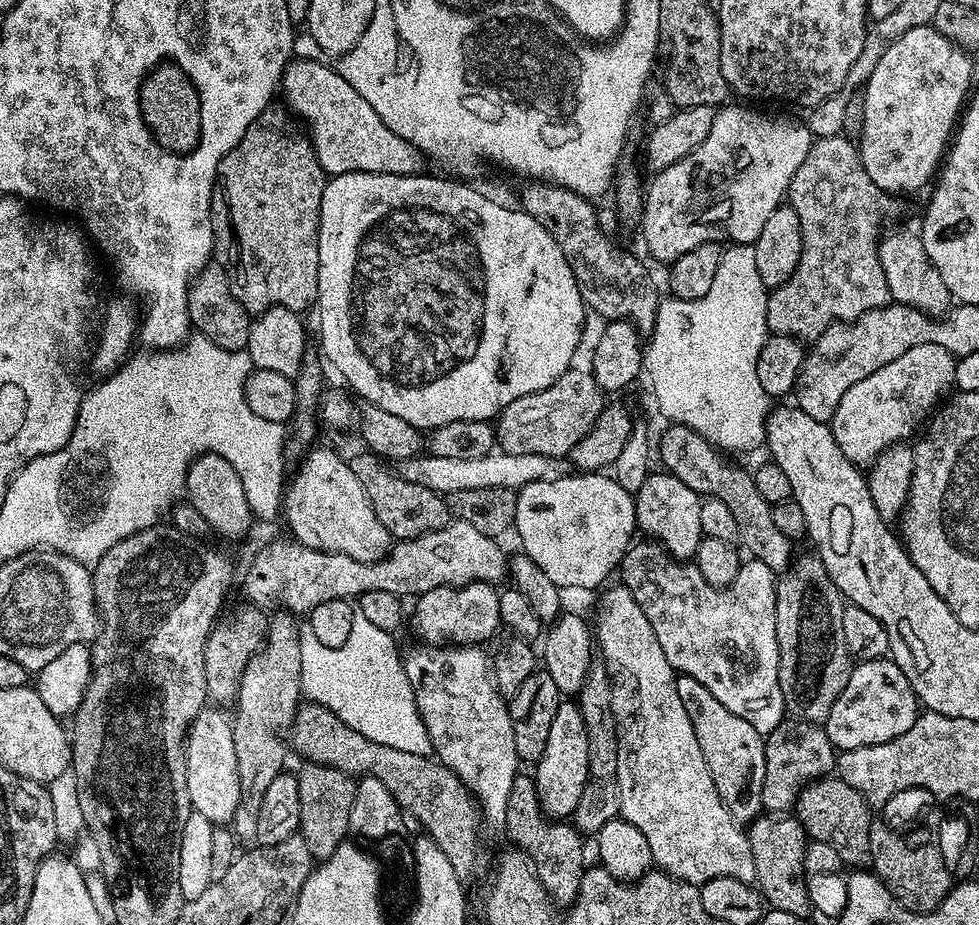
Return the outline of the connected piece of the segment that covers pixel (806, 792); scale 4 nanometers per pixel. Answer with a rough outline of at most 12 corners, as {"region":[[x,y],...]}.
{"region":[[821,778],[794,816],[845,865],[870,860],[872,812],[844,780]]}

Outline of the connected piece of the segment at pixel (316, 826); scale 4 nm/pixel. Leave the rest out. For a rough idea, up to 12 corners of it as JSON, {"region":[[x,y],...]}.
{"region":[[308,762],[298,834],[313,861],[349,839],[357,781]]}

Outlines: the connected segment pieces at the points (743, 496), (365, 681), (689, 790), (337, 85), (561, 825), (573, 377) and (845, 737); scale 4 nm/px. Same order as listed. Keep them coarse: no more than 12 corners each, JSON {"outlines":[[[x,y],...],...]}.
{"outlines":[[[669,423],[663,471],[734,514],[743,551],[777,574],[793,541],[749,469],[702,434]],[[301,627],[302,692],[358,734],[426,756],[393,633]],[[605,587],[620,816],[685,884],[756,879],[642,606]],[[293,58],[283,103],[329,177],[415,176],[398,138],[333,65]],[[531,775],[506,798],[506,836],[557,905],[586,871],[581,833],[548,817]],[[573,366],[514,398],[495,421],[499,451],[567,457],[606,393]],[[891,658],[853,667],[822,727],[833,748],[890,742],[918,701]]]}

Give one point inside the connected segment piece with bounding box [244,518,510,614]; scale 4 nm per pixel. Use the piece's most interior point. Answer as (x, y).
(298, 578)

